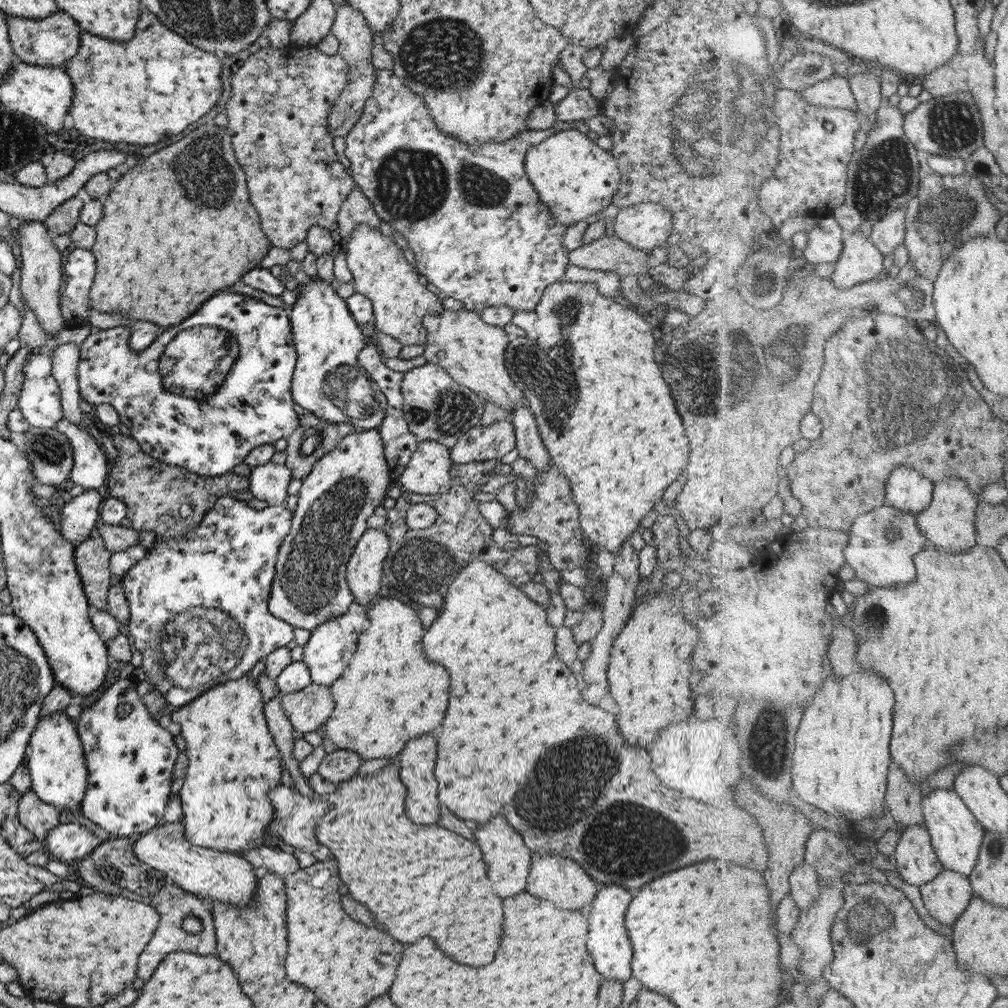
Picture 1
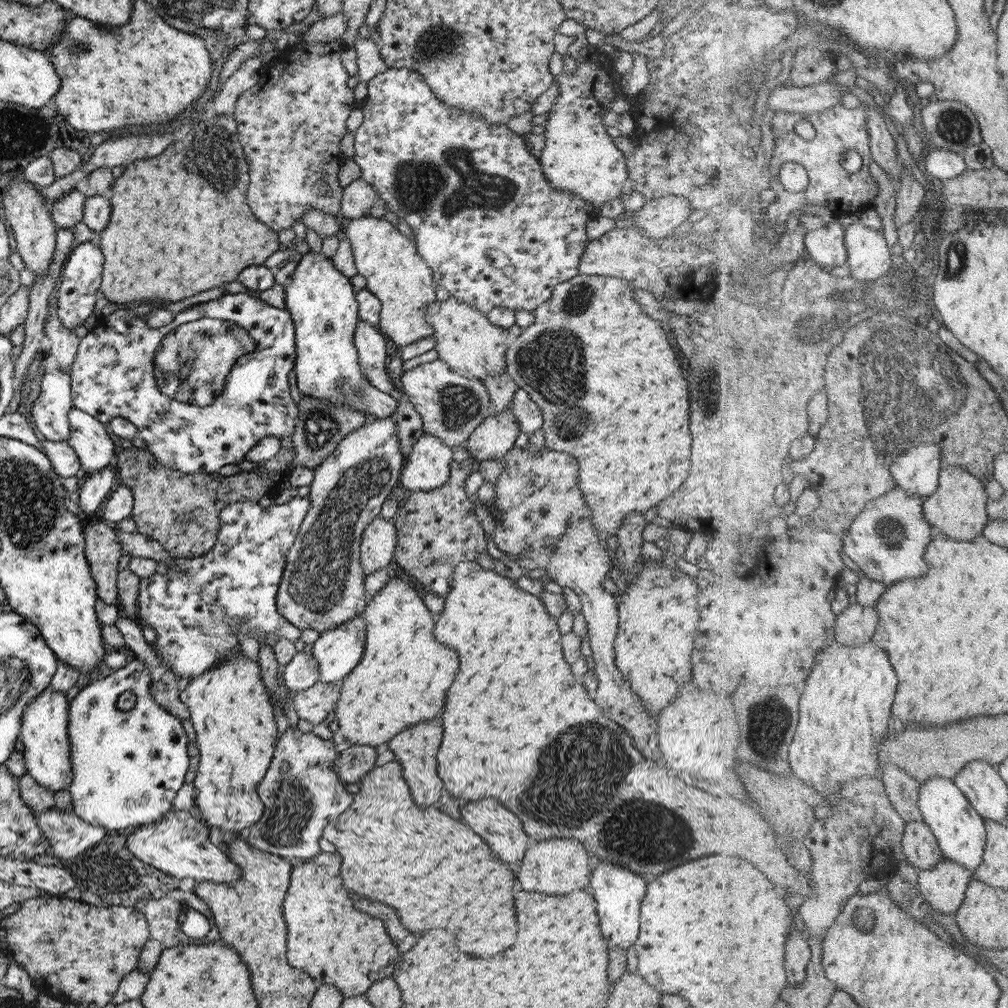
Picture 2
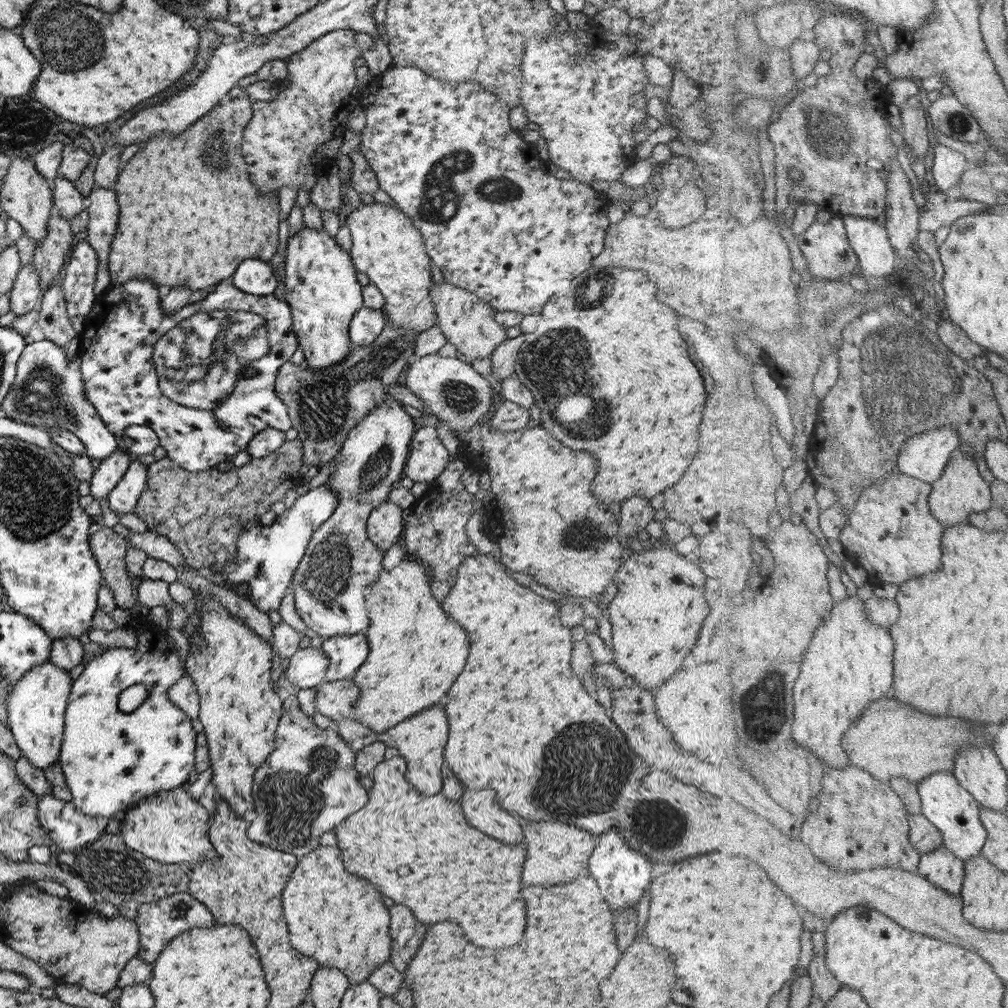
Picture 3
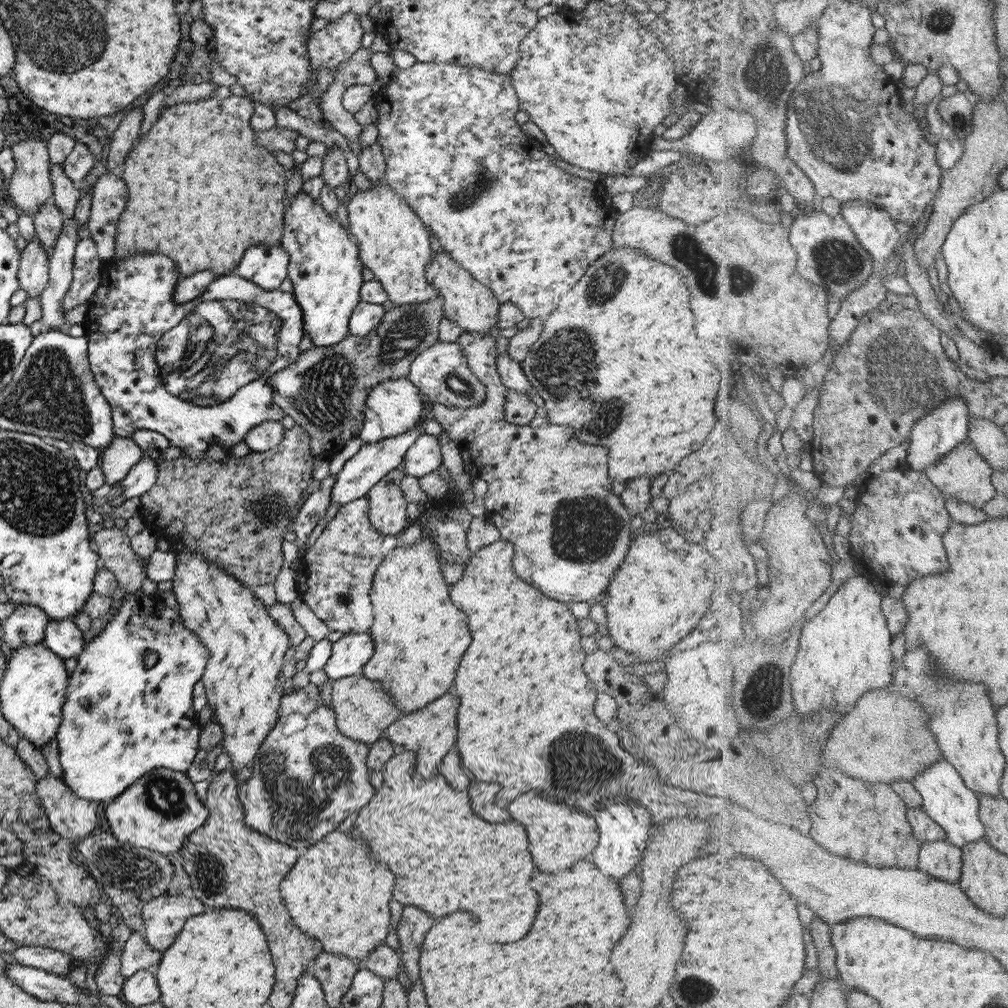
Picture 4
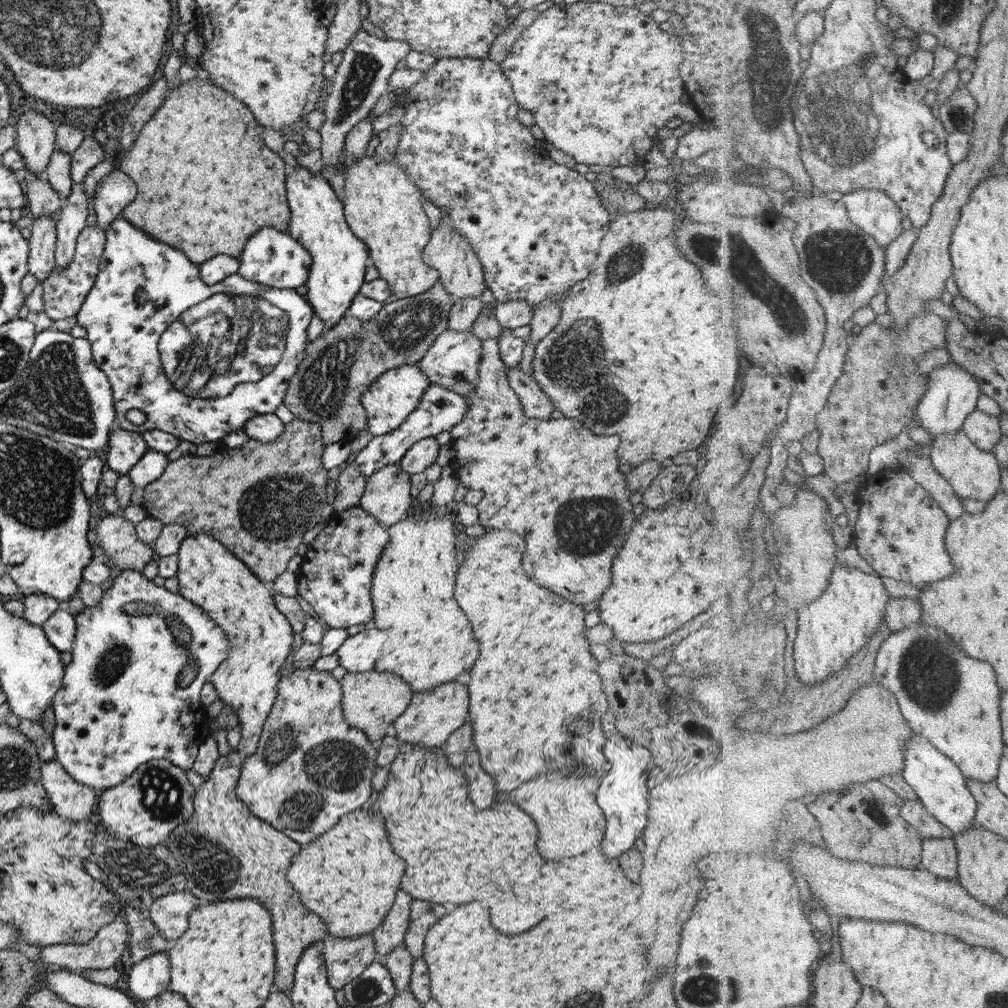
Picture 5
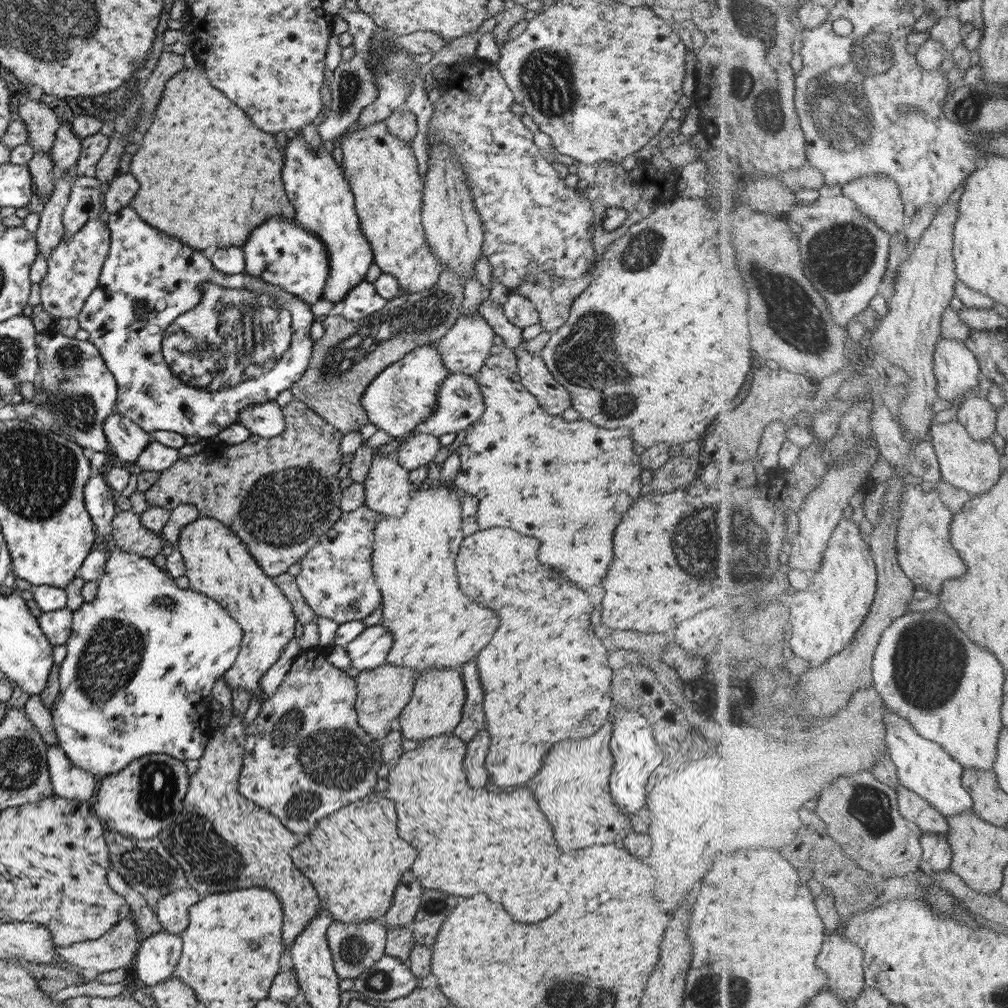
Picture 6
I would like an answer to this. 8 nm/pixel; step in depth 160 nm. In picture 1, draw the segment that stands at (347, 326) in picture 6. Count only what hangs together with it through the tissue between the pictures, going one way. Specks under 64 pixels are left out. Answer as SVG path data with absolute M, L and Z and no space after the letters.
M304 411L297 428L285 439L284 465L291 471L291 478L302 480L316 460L353 432L349 423L330 423Z

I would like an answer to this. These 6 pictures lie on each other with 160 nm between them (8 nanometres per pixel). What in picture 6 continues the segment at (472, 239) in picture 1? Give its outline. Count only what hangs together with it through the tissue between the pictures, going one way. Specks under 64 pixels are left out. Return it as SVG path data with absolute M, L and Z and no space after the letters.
M478 60L454 63L452 73L438 85L445 94L431 103L433 115L426 133L428 154L433 145L445 143L452 150L456 163L462 166L465 184L481 219L483 240L480 249L490 264L490 274L506 286L510 294L527 277L580 277L595 262L590 241L591 202L579 188L568 190L564 177L559 177L551 163L543 159L537 146L532 143L531 131L509 109L514 98L496 67Z

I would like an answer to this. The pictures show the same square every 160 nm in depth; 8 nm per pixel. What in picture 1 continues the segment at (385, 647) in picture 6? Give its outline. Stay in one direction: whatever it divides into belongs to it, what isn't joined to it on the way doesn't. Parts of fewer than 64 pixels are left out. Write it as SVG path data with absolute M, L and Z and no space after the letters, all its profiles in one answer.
M353 601L342 615L334 616L310 631L307 642L302 646L301 661L308 668L311 683L329 687L336 678L342 675L343 669L352 663L358 634L367 626L367 610L368 605L360 605Z

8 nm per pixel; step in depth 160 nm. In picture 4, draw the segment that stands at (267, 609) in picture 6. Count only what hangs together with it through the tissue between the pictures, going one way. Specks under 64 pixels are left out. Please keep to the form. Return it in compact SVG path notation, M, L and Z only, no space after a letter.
M175 550L176 565L174 575L172 578L172 591L178 606L178 615L182 620L182 625L186 626L189 630L194 632L194 635L199 638L200 643L207 648L207 664L204 666L203 674L199 681L203 683L204 691L206 694L206 703L209 704L209 708L213 710L212 720L217 721L222 728L223 738L220 745L222 746L222 752L226 752L230 760L230 769L237 782L241 782L248 779L251 774L253 761L259 748L259 745L263 742L263 739L267 736L267 733L274 727L276 716L278 715L279 699L284 694L277 680L277 674L281 670L283 664L283 656L287 648L290 646L287 633L273 620L268 611L263 607L263 604L255 598L253 592L250 591L250 587L244 585L241 581L238 581L234 576L226 573L224 569L221 569L213 561L207 560L199 551L186 551Z

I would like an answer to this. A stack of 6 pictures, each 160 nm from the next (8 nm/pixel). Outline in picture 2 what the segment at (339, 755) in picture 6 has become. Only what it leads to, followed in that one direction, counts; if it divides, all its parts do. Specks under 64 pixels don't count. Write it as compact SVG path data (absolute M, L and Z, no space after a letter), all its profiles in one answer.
M287 727L279 737L276 737L271 762L269 763L267 770L264 772L263 778L259 780L259 784L256 788L257 796L259 797L261 804L263 804L264 806L263 814L261 815L259 821L254 822L244 832L245 844L251 845L253 849L262 851L263 853L271 853L272 855L276 855L279 857L293 859L307 860L309 858L312 858L313 856L316 856L316 854L320 852L319 845L317 845L319 844L317 839L321 837L323 827L329 821L337 818L337 816L339 816L339 814L341 814L351 804L351 801L354 797L345 789L345 784L343 784L343 782L338 779L336 772L332 769L332 766L334 765L334 760L336 760L336 758L338 757L338 752L337 750L335 750L333 745L334 742L332 740L323 740L317 737L315 734L311 733L311 731L309 731L308 733L301 732L298 727Z

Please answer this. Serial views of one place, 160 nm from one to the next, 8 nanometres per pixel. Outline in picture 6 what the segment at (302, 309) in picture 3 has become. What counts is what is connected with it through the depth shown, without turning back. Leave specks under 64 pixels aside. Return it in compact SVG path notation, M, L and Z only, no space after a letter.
M300 134L287 139L285 147L281 148L281 151L283 162L280 177L286 197L294 208L293 220L296 225L319 237L328 254L328 275L321 299L332 302L337 307L351 287L364 280L365 272L369 270L369 265L373 262L369 241L363 236L359 226L351 189L345 182L344 172L337 166L330 153L323 147L316 149L310 147Z

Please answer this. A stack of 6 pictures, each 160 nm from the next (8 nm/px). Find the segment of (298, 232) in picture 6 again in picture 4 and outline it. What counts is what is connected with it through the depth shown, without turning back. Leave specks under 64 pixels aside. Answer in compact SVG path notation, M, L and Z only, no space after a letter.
M259 243L244 250L234 273L260 289L275 290L287 276L288 262L289 255L280 244Z

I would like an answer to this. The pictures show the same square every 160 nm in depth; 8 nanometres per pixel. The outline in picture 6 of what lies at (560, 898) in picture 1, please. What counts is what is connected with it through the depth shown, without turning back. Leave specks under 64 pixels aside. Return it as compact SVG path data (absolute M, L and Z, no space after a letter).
M608 718L595 732L585 736L585 738L557 742L543 758L537 774L527 782L533 788L533 794L537 798L541 812L545 814L549 824L553 826L559 850L569 852L573 848L585 848L585 846L593 846L593 844L617 843L625 838L629 832L632 832L630 816L624 815L620 811L620 808L612 801L608 791L608 780L614 763L608 747L611 729L612 722Z

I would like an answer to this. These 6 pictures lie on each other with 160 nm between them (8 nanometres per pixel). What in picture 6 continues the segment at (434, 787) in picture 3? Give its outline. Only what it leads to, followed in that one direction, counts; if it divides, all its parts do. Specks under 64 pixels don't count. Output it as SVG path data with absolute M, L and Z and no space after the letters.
M431 667L419 672L408 703L404 704L397 719L402 738L420 742L433 735L449 734L460 721L464 698L465 689L459 668Z

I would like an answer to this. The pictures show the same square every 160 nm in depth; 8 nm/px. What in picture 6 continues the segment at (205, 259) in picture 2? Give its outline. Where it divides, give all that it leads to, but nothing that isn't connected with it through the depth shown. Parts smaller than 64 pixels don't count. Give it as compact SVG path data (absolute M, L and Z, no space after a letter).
M199 64L176 72L167 80L162 92L143 142L123 168L139 182L139 190L129 206L143 222L147 220L146 223L159 232L203 251L211 245L241 248L251 229L267 217L294 218L294 208L286 197L280 177L282 151L273 133L257 128L234 102L211 86Z

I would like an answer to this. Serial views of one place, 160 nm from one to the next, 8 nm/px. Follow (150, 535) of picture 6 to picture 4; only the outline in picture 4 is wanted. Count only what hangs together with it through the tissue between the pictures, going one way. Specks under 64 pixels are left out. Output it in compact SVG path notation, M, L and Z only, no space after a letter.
M117 527L94 528L90 532L90 542L93 550L98 554L99 563L109 572L113 573L118 586L123 588L125 594L139 590L144 579L144 563L133 551L130 538L125 535L123 529Z

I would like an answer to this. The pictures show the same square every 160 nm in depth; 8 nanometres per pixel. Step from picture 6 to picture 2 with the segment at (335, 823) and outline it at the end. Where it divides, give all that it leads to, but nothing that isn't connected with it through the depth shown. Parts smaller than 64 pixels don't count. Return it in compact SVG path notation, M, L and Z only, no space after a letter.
M319 852L300 865L294 865L282 902L286 924L286 961L305 970L317 986L331 984L343 998L366 994L369 986L392 975L397 948L385 934L381 920L353 908L347 890L339 880L339 856Z

